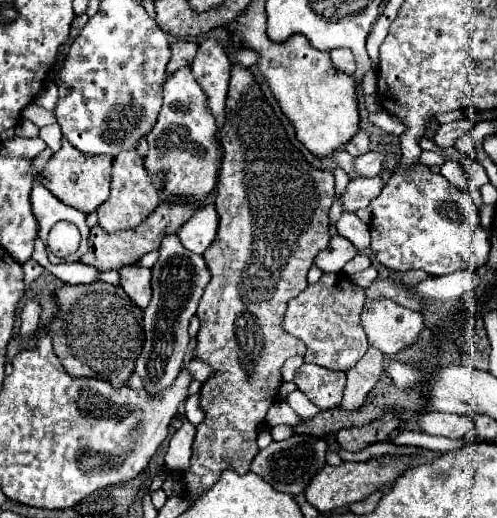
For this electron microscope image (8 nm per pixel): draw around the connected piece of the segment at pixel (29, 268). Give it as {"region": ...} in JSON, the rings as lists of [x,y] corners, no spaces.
{"region":[[[28,260],[28,262],[24,262],[22,270],[24,270],[24,286],[26,286],[26,290],[28,290],[30,284],[42,274],[42,266],[36,264],[34,260]]]}

